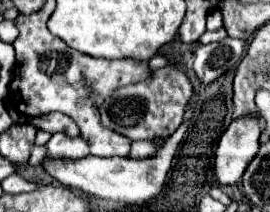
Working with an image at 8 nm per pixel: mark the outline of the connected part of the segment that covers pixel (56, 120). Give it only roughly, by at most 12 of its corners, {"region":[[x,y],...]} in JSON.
{"region":[[50,112],[32,120],[40,130],[50,134],[64,132],[78,136],[76,122],[62,114]]}

